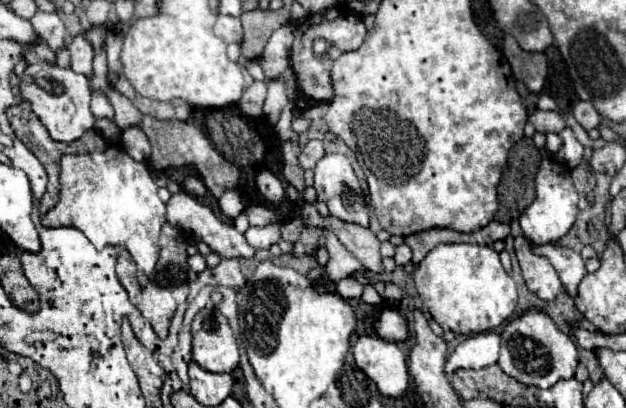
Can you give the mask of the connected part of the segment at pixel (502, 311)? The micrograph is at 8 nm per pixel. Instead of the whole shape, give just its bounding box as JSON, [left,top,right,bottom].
[414,244,518,334]

